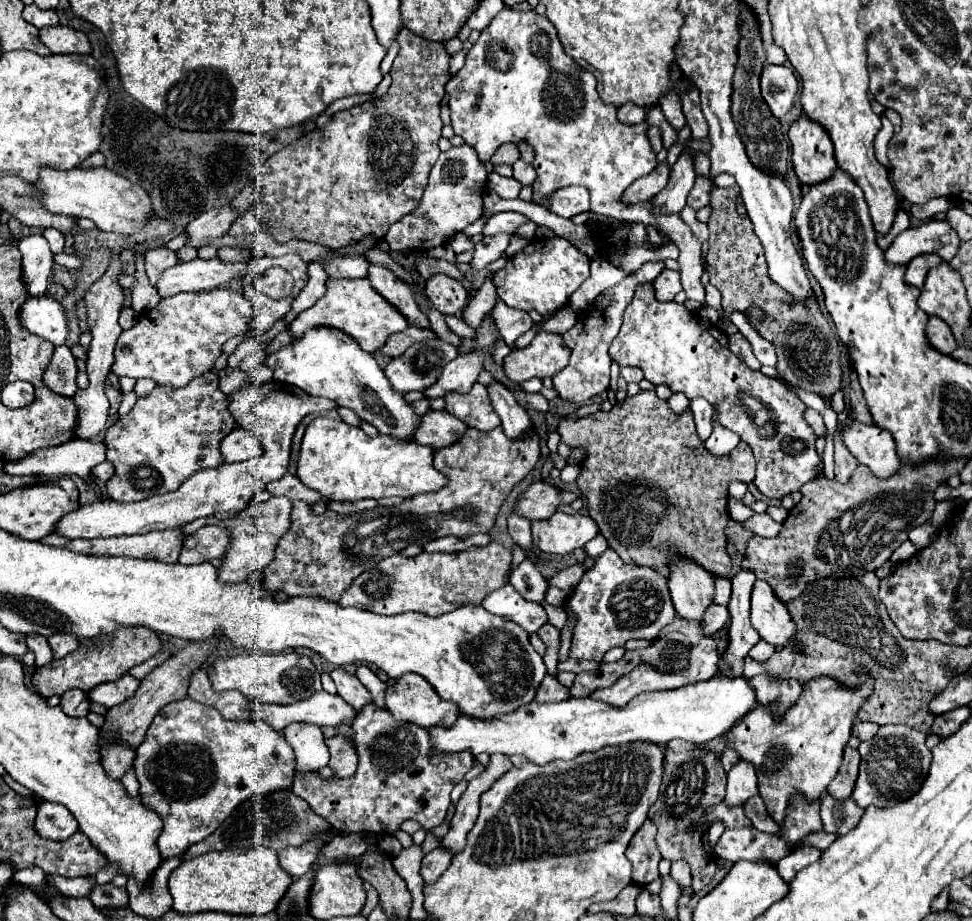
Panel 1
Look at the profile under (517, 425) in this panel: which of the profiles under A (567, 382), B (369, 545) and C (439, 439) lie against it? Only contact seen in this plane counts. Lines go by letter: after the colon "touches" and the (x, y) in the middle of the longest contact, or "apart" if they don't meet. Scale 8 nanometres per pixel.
A: apart
B: touches (513, 439)
C: apart

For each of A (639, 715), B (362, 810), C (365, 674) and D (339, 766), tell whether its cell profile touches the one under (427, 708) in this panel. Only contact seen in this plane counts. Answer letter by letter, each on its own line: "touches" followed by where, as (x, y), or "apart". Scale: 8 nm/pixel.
A: touches (444, 724)
B: touches (402, 720)
C: touches (384, 695)
D: apart

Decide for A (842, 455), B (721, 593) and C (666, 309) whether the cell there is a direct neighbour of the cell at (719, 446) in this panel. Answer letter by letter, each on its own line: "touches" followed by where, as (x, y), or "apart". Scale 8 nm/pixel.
A: apart
B: apart
C: touches (728, 429)

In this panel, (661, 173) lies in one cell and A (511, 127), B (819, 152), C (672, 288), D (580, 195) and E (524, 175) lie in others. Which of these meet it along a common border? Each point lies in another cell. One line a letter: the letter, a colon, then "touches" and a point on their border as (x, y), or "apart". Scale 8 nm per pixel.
A: touches (634, 181)
B: apart
C: apart
D: apart
E: apart

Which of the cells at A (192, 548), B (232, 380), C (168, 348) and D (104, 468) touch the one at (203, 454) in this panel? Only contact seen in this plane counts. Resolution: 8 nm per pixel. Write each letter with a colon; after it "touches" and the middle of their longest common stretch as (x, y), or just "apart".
A: apart
B: touches (221, 390)
C: touches (188, 383)
D: touches (114, 468)

